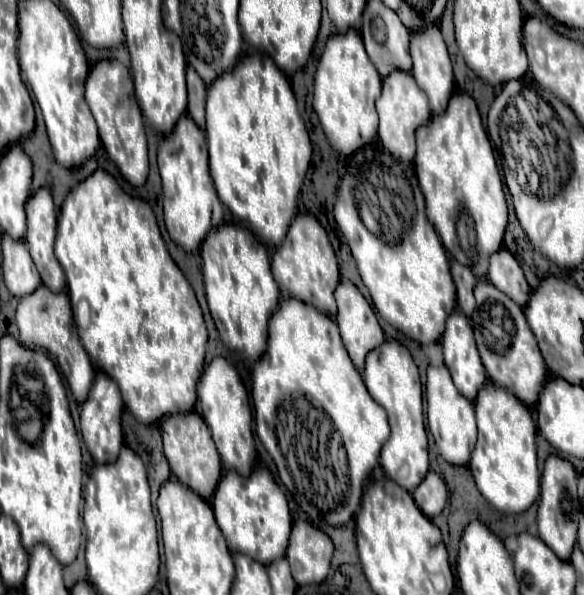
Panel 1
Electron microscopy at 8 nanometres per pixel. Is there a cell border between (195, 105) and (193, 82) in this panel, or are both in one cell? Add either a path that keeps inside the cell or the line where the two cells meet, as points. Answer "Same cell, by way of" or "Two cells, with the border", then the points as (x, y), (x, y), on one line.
Same cell, by way of (193, 94)

